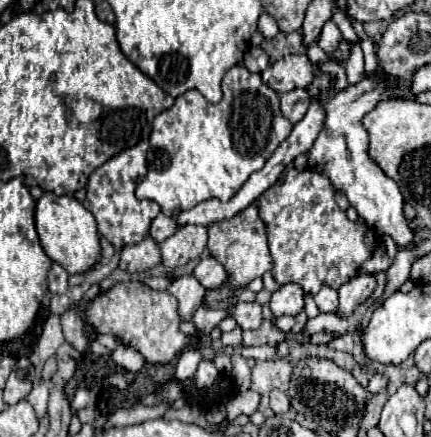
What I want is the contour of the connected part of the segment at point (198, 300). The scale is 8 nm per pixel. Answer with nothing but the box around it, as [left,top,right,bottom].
[167,277,207,321]

